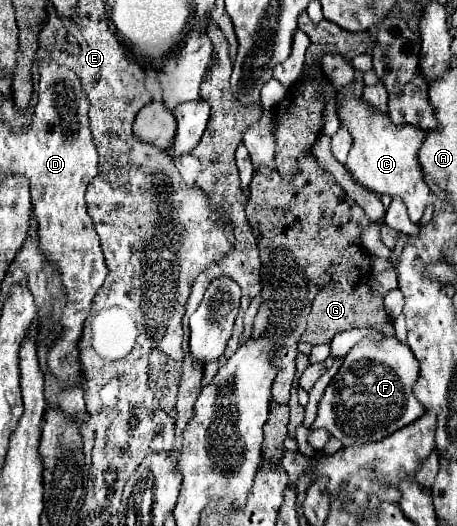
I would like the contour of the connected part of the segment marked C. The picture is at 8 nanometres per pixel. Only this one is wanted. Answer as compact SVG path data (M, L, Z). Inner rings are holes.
M355 81L337 89L335 107L337 117L343 127L353 137L353 147L349 151L345 167L351 171L357 183L375 193L387 193L391 197L401 197L409 209L409 219L419 223L423 217L423 209L429 203L437 203L437 195L425 185L423 171L419 165L419 149L425 141L425 131L417 131L413 127L397 127L389 121L387 115L371 107L361 95L355 95Z

